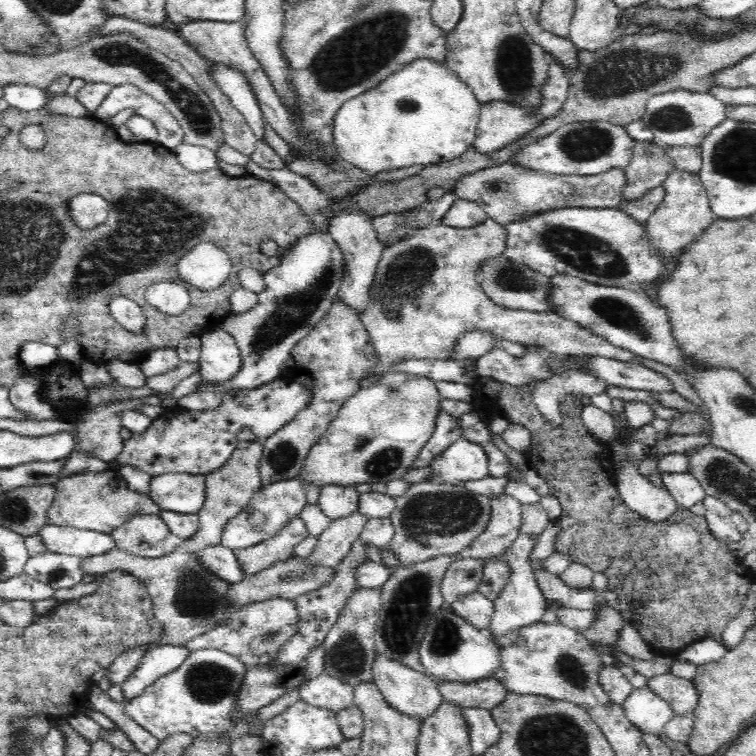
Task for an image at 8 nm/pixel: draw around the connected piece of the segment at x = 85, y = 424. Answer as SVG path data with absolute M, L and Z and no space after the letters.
M141 396L140 398L128 397L127 399L108 399L107 401L106 404L96 406L92 412L86 413L76 425L71 425L78 440L75 446L76 450L84 450L90 456L95 456L105 462L116 459L116 456L124 450L125 440L121 435L124 429L124 426L122 426L122 414L126 410L137 411L142 406L156 407L158 398L156 396Z

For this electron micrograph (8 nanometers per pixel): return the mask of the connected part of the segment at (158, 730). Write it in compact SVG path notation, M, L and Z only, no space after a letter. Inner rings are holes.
M217 649L191 651L181 662L180 668L158 678L144 693L132 700L122 700L128 713L160 742L169 734L188 733L193 737L206 733L230 731L236 739L257 723L257 714L246 716L236 728L231 726L229 716L235 709L235 694L240 690L247 666L238 658Z

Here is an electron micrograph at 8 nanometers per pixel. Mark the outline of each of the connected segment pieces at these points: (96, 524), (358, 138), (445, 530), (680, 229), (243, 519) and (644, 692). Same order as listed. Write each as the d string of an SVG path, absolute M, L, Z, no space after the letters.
M107 469L102 472L72 474L55 483L55 497L48 510L48 523L58 526L73 526L82 530L94 530L109 534L117 526L137 514L160 514L158 505L144 491L132 489L119 471Z
M416 60L404 70L380 82L380 85L370 92L344 102L336 113L333 125L338 157L371 174L380 174L412 164L427 167L452 161L473 146L480 109L481 105L472 91L443 64L436 64L431 60Z
M435 481L415 482L410 484L404 496L395 499L395 509L389 518L392 519L395 530L391 550L398 559L399 566L402 566L422 562L424 559L457 555L467 549L488 528L492 518L492 500L474 494L464 486L444 485Z
M678 169L668 173L668 178L663 183L666 190L664 203L654 210L646 220L648 230L646 235L664 255L676 257L690 246L713 222L712 212L699 173L691 173Z
M295 478L263 486L254 493L248 506L224 525L219 543L229 549L239 549L248 548L264 539L272 538L292 518L298 517L306 505L304 486L301 486Z
M650 687L634 688L622 706L626 711L626 717L642 731L642 734L658 734L677 715L672 705Z

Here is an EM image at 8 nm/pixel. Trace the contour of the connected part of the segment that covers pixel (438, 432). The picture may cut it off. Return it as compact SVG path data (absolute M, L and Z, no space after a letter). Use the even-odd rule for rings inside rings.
M440 405L440 412L436 415L436 424L432 436L422 447L420 454L417 454L409 469L420 470L420 468L426 468L434 458L442 454L451 444L458 442L460 438L465 438L464 434L466 434L467 429L460 425L460 417L448 413Z

